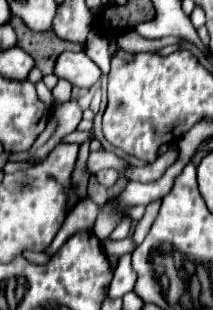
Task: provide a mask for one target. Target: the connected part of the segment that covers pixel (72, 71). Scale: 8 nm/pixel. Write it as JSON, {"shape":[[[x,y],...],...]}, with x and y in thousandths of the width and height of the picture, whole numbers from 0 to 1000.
{"shape":[[[291,168],[263,194],[254,239],[310,252],[347,277],[423,284],[469,252],[469,219],[404,181],[404,168]]]}

